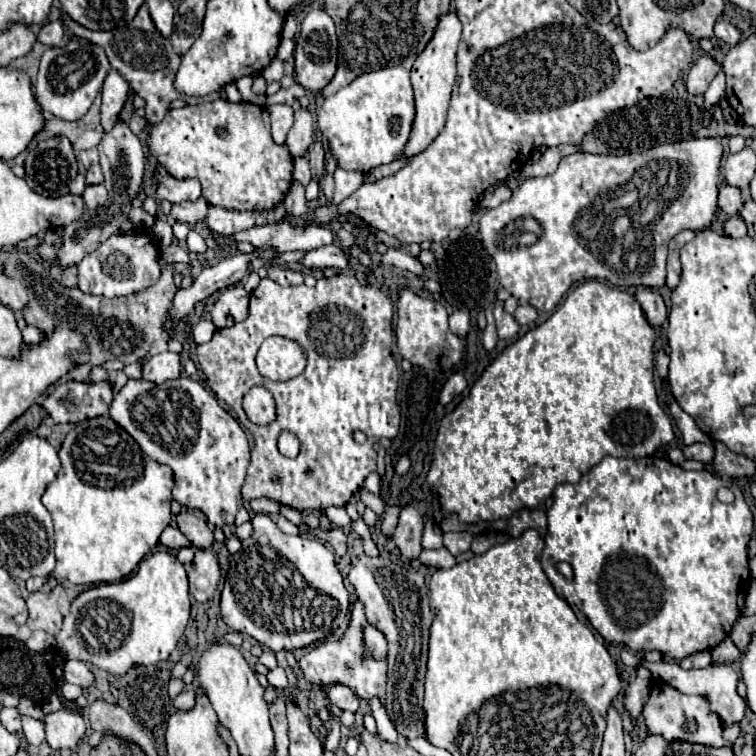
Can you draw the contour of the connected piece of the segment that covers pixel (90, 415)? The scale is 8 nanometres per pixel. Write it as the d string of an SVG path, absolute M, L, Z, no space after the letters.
M66 381L44 399L42 407L56 423L80 423L104 415L112 397L112 381L82 383L82 389L74 381Z

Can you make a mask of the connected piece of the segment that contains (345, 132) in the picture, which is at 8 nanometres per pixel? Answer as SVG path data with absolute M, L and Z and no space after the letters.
M398 65L364 73L348 87L342 87L332 97L326 97L318 115L318 129L328 141L328 151L336 159L338 167L368 173L374 167L392 163L402 157L416 115L410 71Z

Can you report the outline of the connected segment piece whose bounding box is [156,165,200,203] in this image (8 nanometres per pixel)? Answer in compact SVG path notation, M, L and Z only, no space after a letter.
M156 165L156 169L162 175L162 185L156 191L156 197L168 199L170 203L180 203L180 201L196 201L200 197L200 183L194 179L174 179L172 175L168 175L160 165Z

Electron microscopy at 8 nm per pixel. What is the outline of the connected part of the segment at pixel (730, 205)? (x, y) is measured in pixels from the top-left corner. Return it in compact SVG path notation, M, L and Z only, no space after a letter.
M722 185L720 193L718 193L718 207L726 213L726 215L736 215L742 209L742 193L738 187L732 185Z

